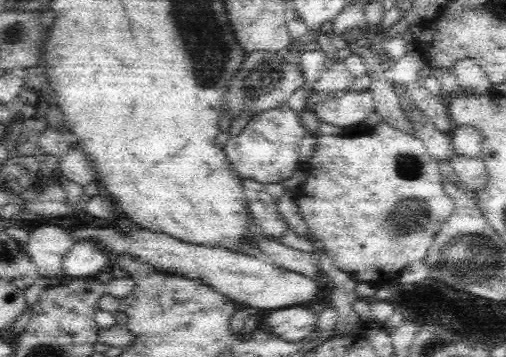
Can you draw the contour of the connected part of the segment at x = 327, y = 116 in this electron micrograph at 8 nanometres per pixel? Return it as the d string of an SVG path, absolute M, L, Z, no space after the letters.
M369 90L349 91L341 97L316 104L313 111L320 123L346 129L352 125L363 125L368 115L375 111L375 101Z

